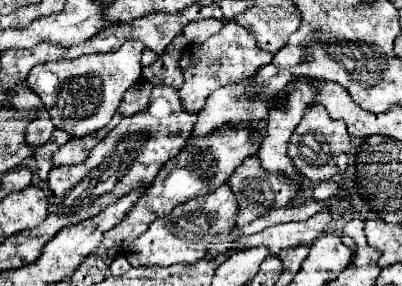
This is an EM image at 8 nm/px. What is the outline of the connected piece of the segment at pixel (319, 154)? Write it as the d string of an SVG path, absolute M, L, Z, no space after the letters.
M310 105L300 125L294 129L290 137L290 159L294 161L294 167L298 169L298 173L302 173L306 179L314 183L330 181L338 173L336 157L342 153L350 153L350 145L352 145L352 139L346 131L346 123L332 121L326 109L322 109L322 105Z

